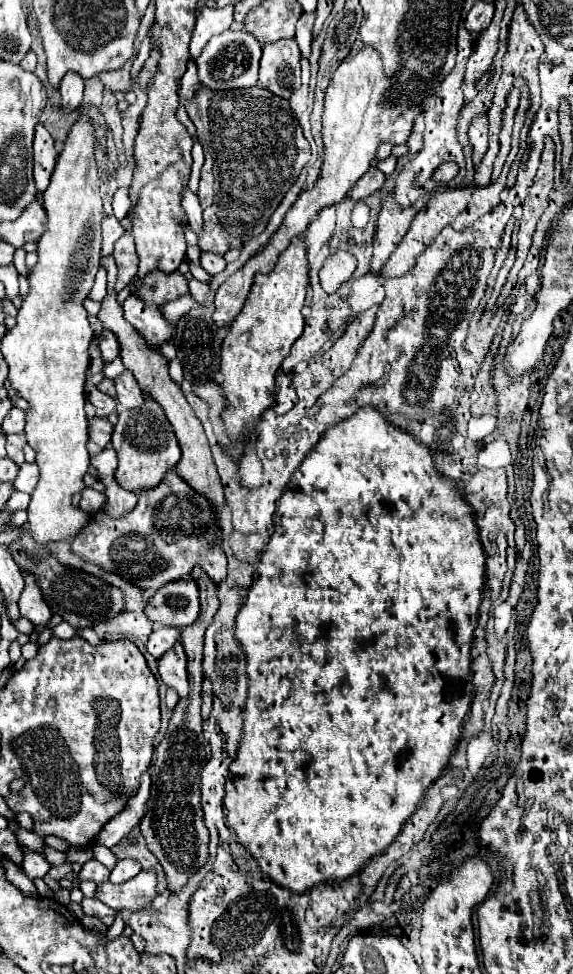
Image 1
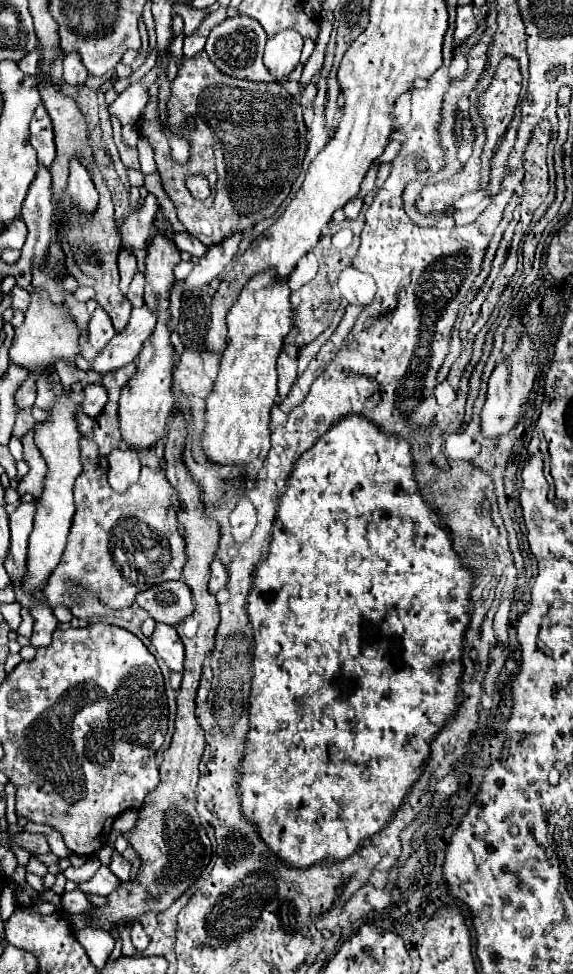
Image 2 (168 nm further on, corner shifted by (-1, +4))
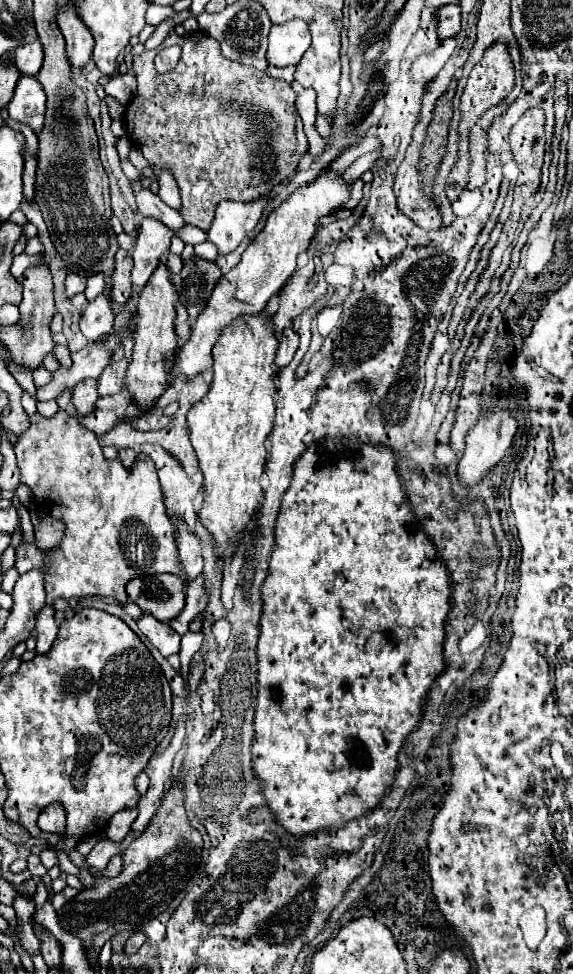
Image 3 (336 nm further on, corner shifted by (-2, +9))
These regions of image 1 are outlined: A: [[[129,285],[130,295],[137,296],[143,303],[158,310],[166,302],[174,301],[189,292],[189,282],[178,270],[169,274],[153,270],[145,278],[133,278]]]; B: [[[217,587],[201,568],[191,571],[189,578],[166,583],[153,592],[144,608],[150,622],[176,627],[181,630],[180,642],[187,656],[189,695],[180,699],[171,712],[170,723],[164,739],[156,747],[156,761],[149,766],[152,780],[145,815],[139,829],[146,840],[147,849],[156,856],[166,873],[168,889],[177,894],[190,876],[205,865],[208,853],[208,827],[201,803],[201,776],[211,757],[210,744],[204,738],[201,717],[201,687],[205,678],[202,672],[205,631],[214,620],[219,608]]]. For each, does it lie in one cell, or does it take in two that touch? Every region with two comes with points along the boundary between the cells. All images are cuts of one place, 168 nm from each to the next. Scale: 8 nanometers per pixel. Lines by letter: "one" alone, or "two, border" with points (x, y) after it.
A: one
B: two, border (189, 577), (198, 587), (199, 611), (198, 616), (181, 630)

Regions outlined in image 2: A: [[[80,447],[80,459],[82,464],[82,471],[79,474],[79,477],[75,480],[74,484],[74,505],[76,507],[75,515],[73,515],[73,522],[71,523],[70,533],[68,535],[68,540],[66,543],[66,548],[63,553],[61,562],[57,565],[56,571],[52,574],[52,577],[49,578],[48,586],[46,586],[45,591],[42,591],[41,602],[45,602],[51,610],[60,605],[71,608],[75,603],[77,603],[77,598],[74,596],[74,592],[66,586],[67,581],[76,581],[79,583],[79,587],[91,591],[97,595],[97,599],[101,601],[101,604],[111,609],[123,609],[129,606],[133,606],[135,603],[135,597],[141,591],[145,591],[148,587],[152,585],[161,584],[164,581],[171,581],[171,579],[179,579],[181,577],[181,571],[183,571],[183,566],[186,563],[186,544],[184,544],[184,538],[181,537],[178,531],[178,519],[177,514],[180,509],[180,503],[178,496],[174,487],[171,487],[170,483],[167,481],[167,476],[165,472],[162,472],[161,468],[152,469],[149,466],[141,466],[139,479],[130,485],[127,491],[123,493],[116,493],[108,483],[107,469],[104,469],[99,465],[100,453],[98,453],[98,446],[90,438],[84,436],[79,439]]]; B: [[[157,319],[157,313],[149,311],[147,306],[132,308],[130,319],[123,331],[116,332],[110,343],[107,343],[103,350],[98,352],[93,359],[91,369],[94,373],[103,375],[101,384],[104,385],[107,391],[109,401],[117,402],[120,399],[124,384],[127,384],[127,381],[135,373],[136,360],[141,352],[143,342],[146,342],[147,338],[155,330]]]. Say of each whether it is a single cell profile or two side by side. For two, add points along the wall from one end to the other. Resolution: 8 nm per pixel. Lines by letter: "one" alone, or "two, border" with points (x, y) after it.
A: one
B: two, border (135, 362), (132, 361), (115, 370), (109, 370), (103, 375)

